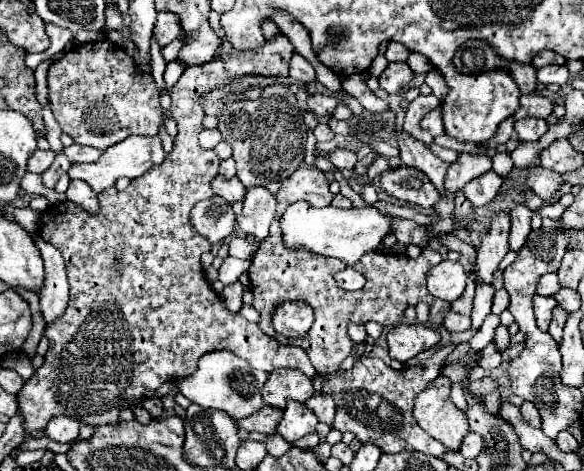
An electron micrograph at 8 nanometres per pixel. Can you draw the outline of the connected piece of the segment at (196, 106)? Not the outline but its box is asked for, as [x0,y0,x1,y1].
[18,35,316,439]

